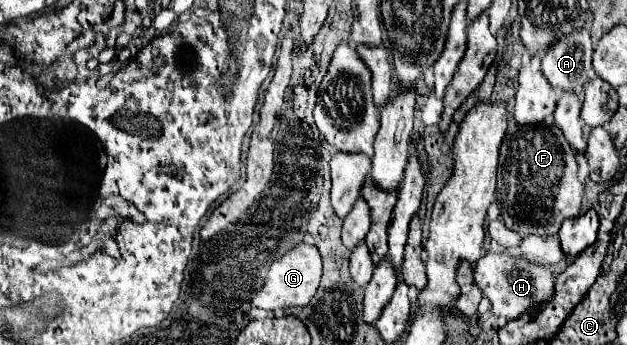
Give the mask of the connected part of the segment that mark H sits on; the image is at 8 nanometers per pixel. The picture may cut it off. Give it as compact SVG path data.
M489 251L481 261L475 263L475 283L483 291L483 295L491 301L493 313L497 317L505 317L507 321L513 321L515 317L521 317L527 309L533 309L535 305L543 305L543 301L551 299L555 277L535 263L529 263L525 257L513 257L507 251Z

